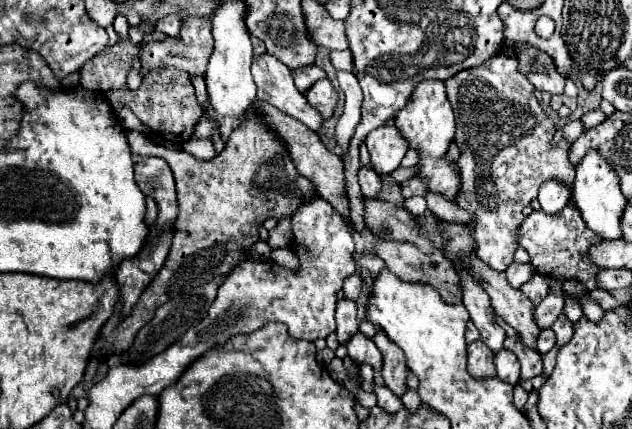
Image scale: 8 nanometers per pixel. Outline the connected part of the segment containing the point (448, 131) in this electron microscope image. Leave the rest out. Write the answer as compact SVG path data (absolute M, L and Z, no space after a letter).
M424 81L420 89L412 93L412 101L400 113L394 117L394 125L404 135L404 139L410 143L414 151L418 151L418 165L416 165L416 177L426 181L428 193L438 193L444 199L456 203L458 191L460 191L460 169L454 161L446 159L446 151L450 143L454 141L454 113L450 107L450 101L446 97L446 87L442 81Z

